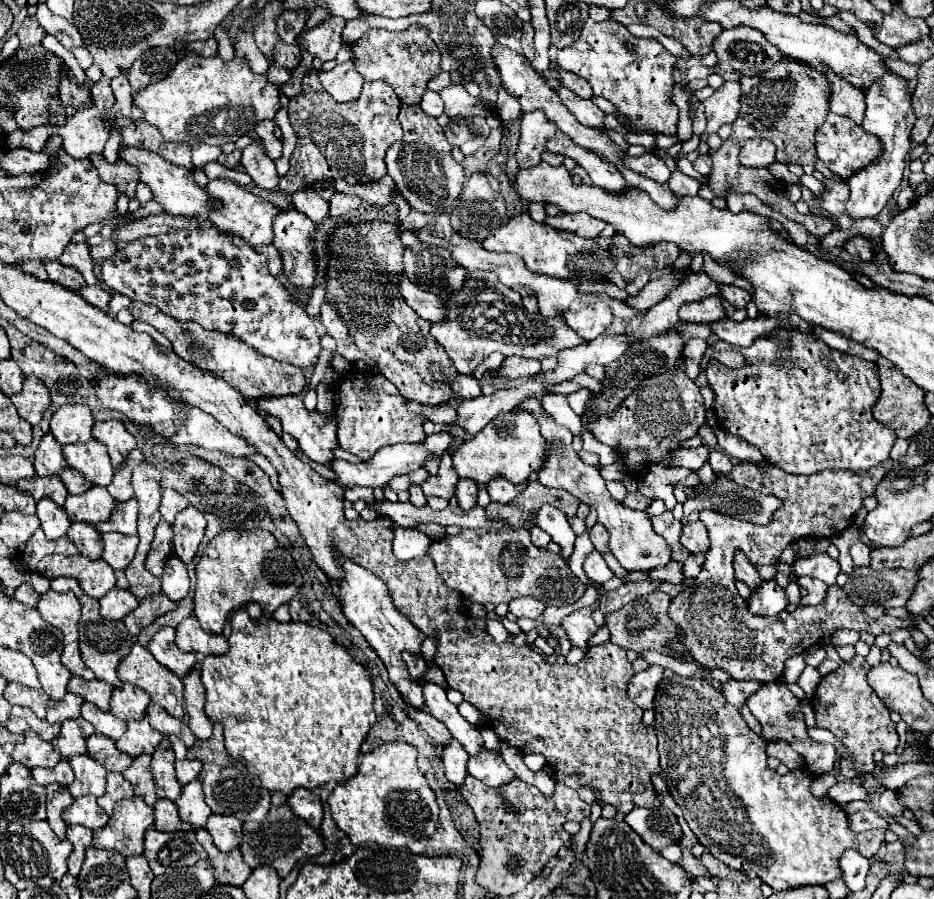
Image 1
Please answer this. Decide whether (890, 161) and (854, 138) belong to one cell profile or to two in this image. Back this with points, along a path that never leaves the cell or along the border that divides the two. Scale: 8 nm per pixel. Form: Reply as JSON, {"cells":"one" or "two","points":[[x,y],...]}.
{"cells":"two","points":[[864,168],[881,156],[882,146],[880,140],[874,137],[874,135],[870,135],[865,129],[862,129],[861,125]]}

